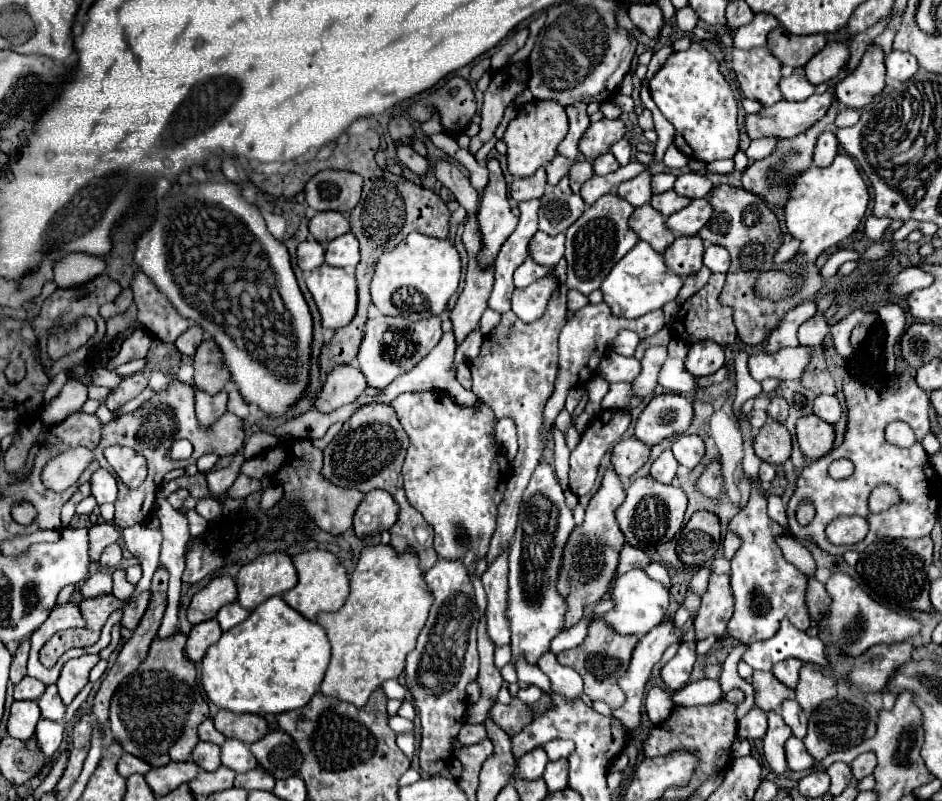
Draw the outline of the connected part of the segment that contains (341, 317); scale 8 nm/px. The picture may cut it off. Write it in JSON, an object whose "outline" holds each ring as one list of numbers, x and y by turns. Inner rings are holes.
{"outline":[[322,264,306,276,306,286,312,292,322,314,324,328,342,328,356,314,356,280,346,270]]}

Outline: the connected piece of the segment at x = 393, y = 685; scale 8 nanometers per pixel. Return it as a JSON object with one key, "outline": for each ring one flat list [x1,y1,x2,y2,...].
{"outline":[[386,680,380,688,386,694,386,698,396,698,396,700,404,700,406,698,406,688,398,680]]}

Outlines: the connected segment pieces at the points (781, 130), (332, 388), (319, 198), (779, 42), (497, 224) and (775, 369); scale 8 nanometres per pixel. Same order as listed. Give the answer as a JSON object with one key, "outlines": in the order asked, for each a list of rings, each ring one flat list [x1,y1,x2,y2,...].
{"outlines":[[[812,94,802,102,780,100,770,108,762,108,758,114,746,116,746,132,754,138,792,138,814,126,830,108,832,94]],[[338,364,328,372,326,384,316,400,316,408,320,412,332,412,344,404,352,404,366,390,366,386,366,378,358,366]],[[322,170,304,186,306,204,316,210,338,210,348,214,360,200,362,176,342,170]],[[782,26,768,34,768,50,786,66,798,68,806,66,806,62,818,54,826,46,824,34,810,34,810,36,794,36]],[[490,158,488,164,488,184,484,188,480,208,478,208,478,228,482,238,482,248,478,256,478,264,482,268,488,268,494,264,494,258,498,256,498,250,514,232,514,226,518,224,518,218,510,212,508,204,508,192,506,182,502,176,502,168,496,158]],[[796,346,784,348,776,354,754,352,748,366,752,368,752,378,762,382,766,378,782,378,782,380,798,380,806,370,814,348,812,346]]]}

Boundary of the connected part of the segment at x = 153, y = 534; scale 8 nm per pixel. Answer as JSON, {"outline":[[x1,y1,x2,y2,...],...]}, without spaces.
{"outline":[[136,524,132,528,122,530,122,540,124,540,126,550,140,560,143,570,142,578,136,584,134,594,128,599,130,601,144,590,150,589,154,572,160,566,158,556,160,556,162,532,160,532,160,528,152,530,144,524]]}

